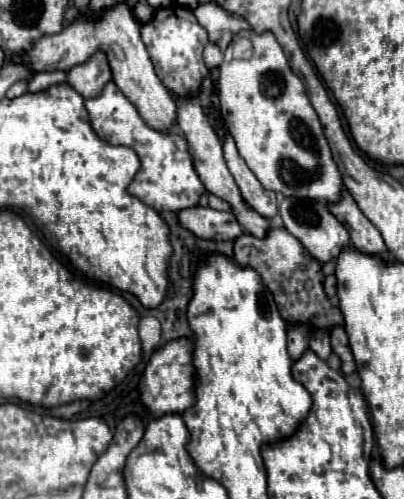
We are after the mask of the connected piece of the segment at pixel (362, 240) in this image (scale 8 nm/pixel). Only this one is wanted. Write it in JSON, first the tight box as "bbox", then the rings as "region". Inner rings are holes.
{"bbox":[328,190,388,258],"region":[[[344,190],[338,202],[330,202],[328,210],[342,222],[342,226],[350,232],[350,242],[368,254],[380,254],[382,258],[388,258],[388,250],[382,242],[382,236],[378,234],[376,226],[358,210],[358,204],[354,198]]]}

